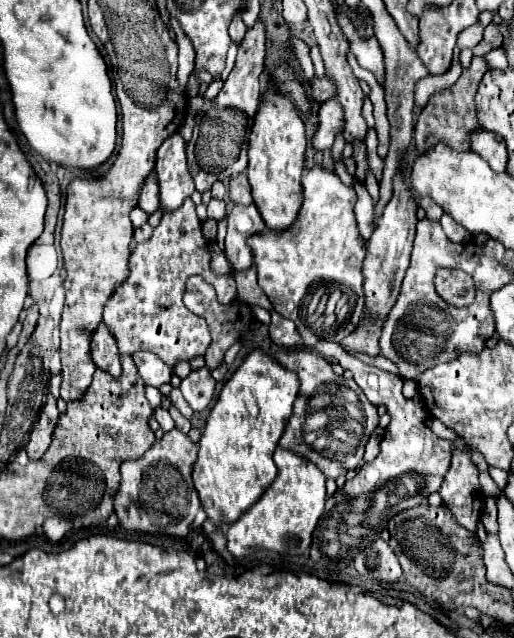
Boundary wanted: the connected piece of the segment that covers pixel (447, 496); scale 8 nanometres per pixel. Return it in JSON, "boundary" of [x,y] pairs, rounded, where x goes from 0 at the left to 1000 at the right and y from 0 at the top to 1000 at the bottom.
{"boundary":[[[881,705],[877,730],[854,765],[862,790],[881,803],[889,818],[909,831],[928,828],[936,796],[940,796],[940,781],[944,781],[928,743],[932,737],[916,724],[912,708]]]}

